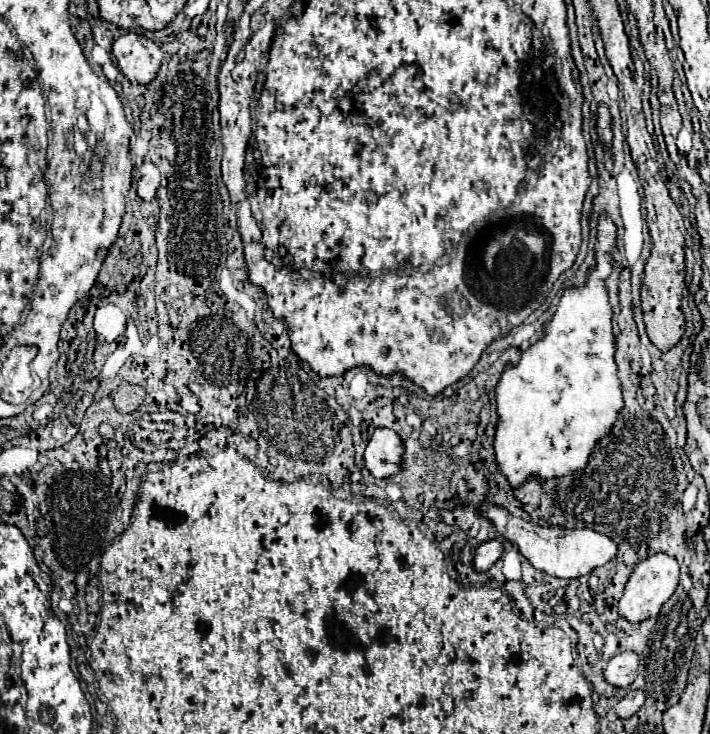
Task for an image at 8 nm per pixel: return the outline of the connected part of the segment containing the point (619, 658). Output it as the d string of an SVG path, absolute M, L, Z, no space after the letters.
M633 651L619 653L607 663L605 679L613 687L629 687L637 677L637 667L639 667L639 657Z

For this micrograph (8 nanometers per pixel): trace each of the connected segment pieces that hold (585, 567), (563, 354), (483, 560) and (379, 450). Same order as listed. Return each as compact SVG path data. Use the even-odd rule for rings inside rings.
M483 503L483 513L487 515L487 519L495 525L495 529L509 539L521 555L525 555L525 559L535 567L541 569L549 575L555 577L563 577L563 579L577 579L581 575L587 575L591 569L605 565L609 559L615 557L617 553L617 545L607 537L601 535L597 531L591 529L565 529L565 527L541 527L535 523L529 523L525 519L513 517L511 513L507 513L505 509L497 507L497 505L489 505Z
M599 213L595 265L589 269L583 287L567 287L557 305L555 315L543 325L543 341L537 341L525 349L517 363L507 363L499 383L495 387L497 425L495 425L495 461L511 487L519 489L529 477L545 483L547 479L567 477L577 469L585 469L591 461L593 449L603 437L609 435L619 411L623 409L623 395L619 387L617 363L615 363L615 335L613 335L613 309L607 295L607 277L613 271L617 245L617 225L609 213Z
M491 539L491 541L485 541L477 547L475 555L473 555L473 569L475 571L487 571L503 553L503 545L499 539Z
M375 429L365 447L365 467L375 479L395 475L401 465L403 443L393 429Z

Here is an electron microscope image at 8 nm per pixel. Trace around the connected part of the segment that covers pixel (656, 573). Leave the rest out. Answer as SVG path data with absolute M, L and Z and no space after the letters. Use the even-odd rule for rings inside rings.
M655 553L647 557L635 567L633 575L627 581L625 593L619 601L619 615L631 623L641 623L649 617L655 617L661 611L661 607L667 603L667 599L673 595L677 583L679 583L679 565L675 557L669 557L665 553Z

